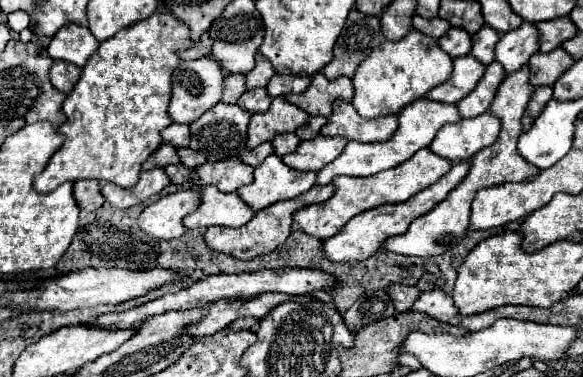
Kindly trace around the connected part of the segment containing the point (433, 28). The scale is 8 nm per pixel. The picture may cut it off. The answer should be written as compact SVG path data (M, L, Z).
M413 16L413 28L415 30L419 30L419 32L423 32L423 34L429 34L431 38L435 38L435 40L439 40L451 26L445 22L445 20L441 20L441 18L433 18L433 20L425 20L425 18L421 18L421 16Z

